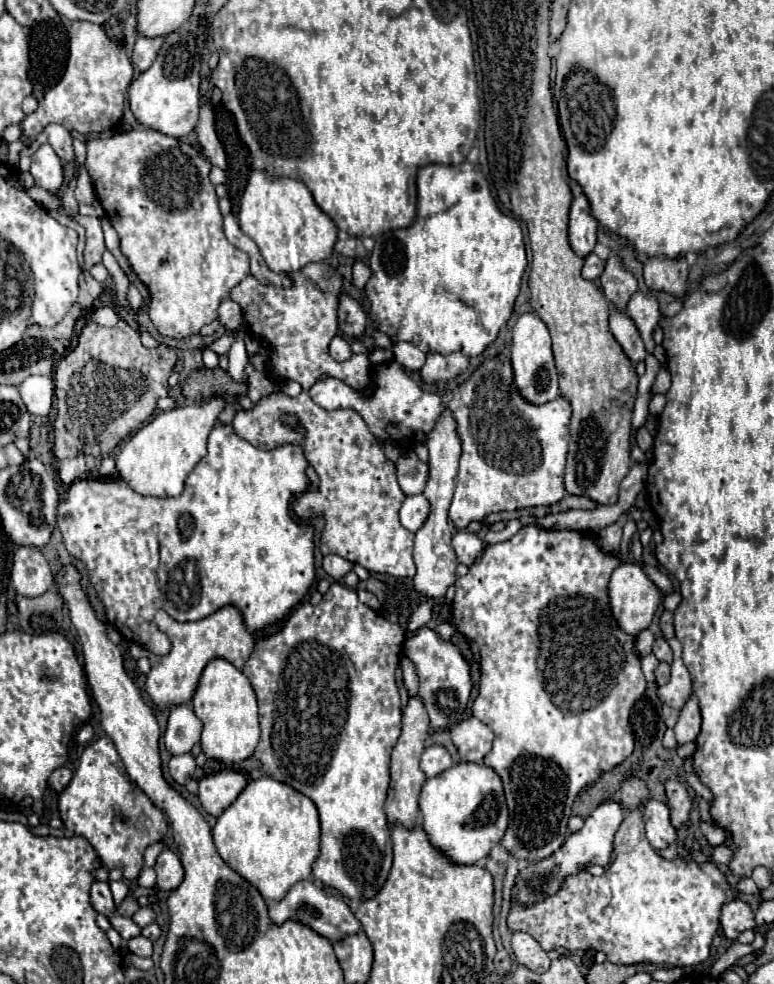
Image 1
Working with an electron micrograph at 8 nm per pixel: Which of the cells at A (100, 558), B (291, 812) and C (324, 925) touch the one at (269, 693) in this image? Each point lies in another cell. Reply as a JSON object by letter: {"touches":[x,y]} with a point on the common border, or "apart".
{"A":{"touches":[294,608]},"B":{"touches":[312,803]},"C":{"touches":[318,882]}}

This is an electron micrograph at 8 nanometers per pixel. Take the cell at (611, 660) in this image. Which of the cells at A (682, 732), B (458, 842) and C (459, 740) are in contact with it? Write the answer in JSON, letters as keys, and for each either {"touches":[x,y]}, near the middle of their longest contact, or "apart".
{"A":"apart","B":{"touches":[504,797]},"C":{"touches":[488,727]}}

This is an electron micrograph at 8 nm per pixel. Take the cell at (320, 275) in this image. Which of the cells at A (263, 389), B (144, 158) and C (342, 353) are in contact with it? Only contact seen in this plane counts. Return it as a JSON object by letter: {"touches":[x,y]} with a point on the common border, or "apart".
{"A":{"touches":[272,375]},"B":{"touches":[236,284]},"C":{"touches":[329,351]}}

